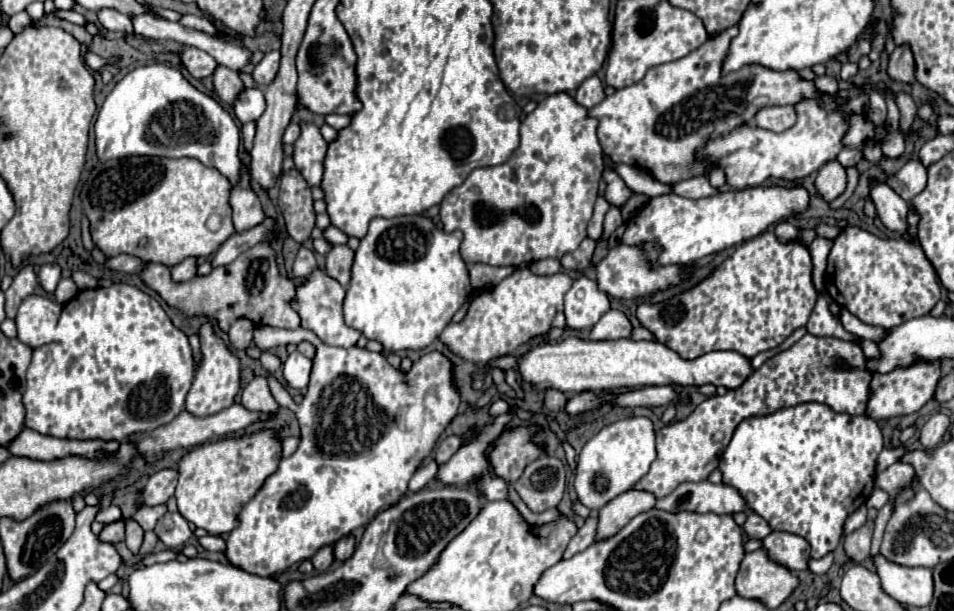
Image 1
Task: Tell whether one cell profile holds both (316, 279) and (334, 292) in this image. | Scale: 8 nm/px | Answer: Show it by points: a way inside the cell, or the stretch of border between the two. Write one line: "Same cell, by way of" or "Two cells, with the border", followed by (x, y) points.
Same cell, by way of (322, 278)

